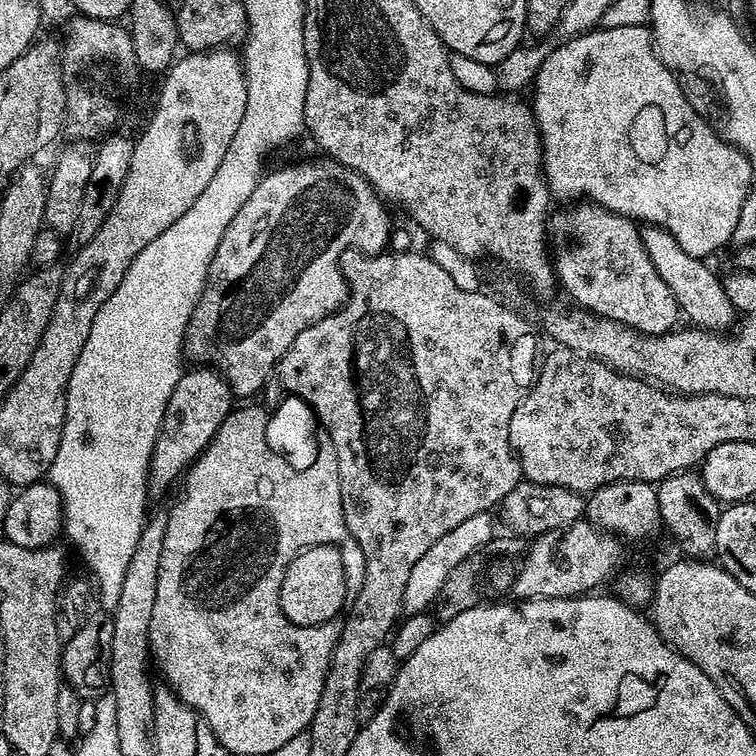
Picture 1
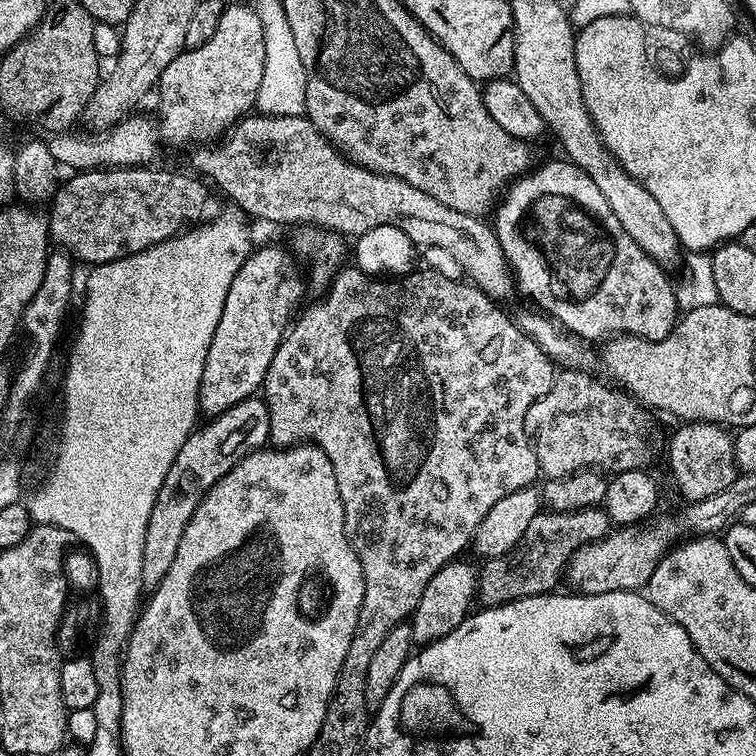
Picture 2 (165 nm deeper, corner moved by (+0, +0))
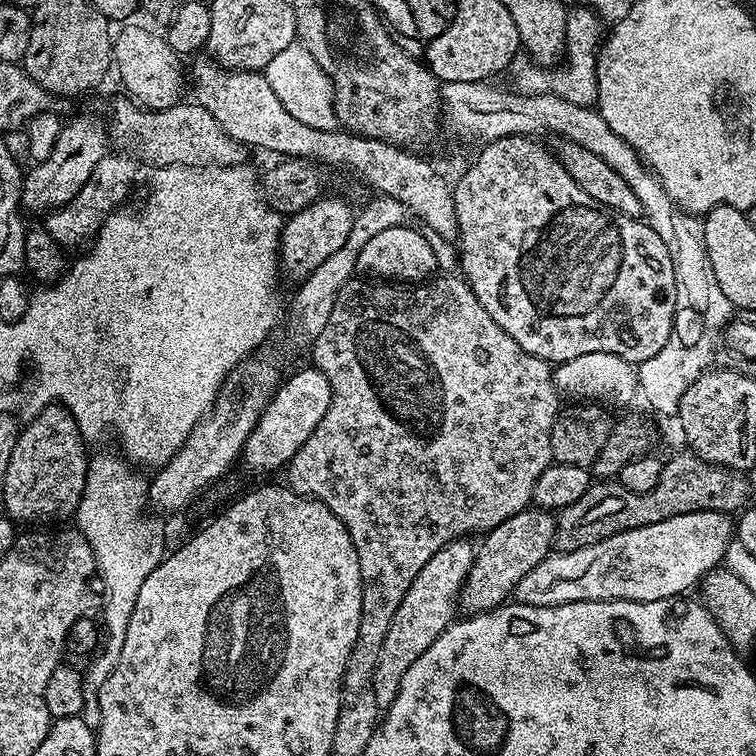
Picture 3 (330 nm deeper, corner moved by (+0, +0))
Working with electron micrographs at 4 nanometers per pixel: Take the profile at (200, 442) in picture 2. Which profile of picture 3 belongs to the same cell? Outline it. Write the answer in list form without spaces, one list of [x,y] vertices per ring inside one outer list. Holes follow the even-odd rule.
[[[307,366],[301,372],[285,379],[272,395],[264,412],[258,418],[256,428],[246,438],[242,453],[242,464],[252,472],[272,472],[275,468],[283,469],[288,461],[298,454],[298,450],[314,434],[318,422],[326,414],[332,401],[330,382],[315,366]]]

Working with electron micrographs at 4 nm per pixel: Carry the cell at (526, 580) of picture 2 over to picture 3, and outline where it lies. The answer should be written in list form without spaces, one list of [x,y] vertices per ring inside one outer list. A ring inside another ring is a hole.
[[[691,450],[683,451],[664,460],[658,486],[654,486],[654,490],[646,490],[646,494],[626,490],[626,486],[619,482],[592,482],[582,498],[558,512],[555,551],[582,550],[582,546],[594,546],[594,542],[602,542],[614,534],[638,530],[638,526],[654,526],[654,522],[666,522],[666,518],[690,514],[694,510],[732,514],[749,503],[749,477],[745,473],[720,468],[717,464],[706,462]]]

